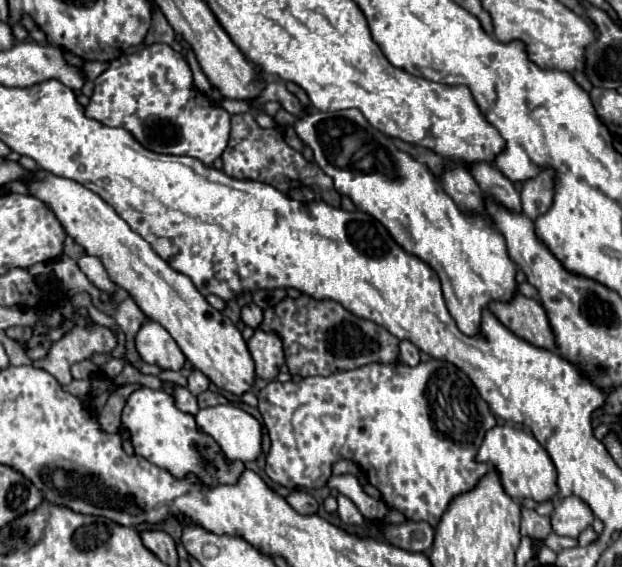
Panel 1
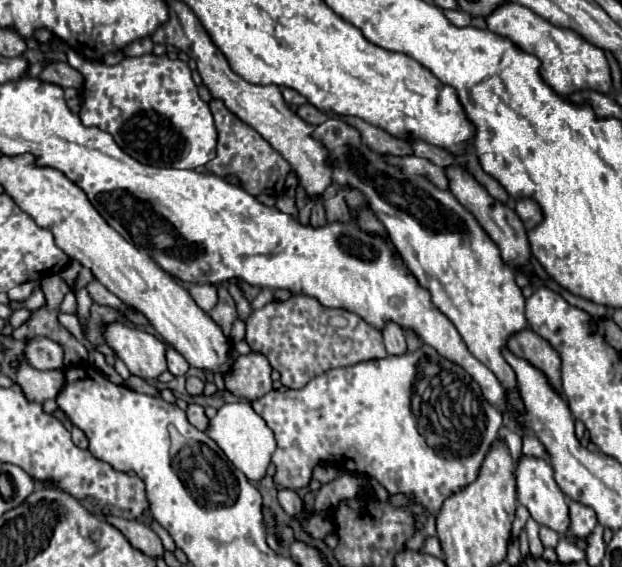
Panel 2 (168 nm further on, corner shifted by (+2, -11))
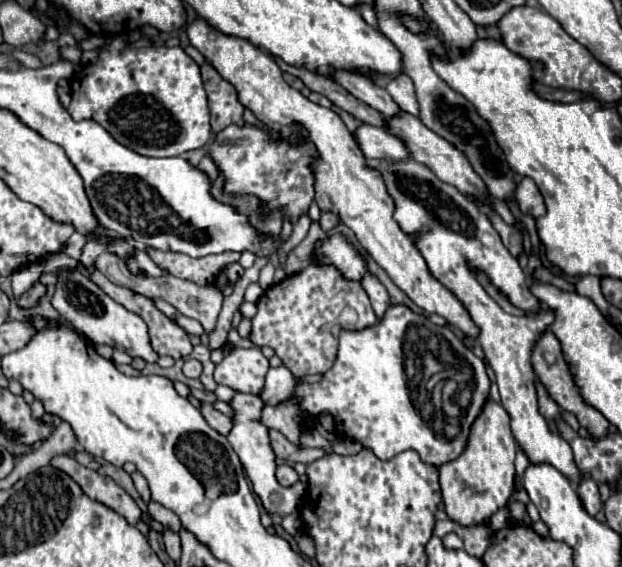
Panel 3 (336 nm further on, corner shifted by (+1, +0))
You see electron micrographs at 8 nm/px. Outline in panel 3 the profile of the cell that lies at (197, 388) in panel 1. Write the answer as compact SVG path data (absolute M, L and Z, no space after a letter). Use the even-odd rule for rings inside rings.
M187 359L185 365L183 365L183 375L191 377L191 379L199 379L199 375L201 375L201 363L195 361L195 359Z

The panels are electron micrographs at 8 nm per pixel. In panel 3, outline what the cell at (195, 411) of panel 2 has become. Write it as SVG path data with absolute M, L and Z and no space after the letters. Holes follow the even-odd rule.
M201 401L201 415L205 417L205 421L215 429L219 431L221 435L227 435L231 431L231 419L227 415L223 415L221 411L217 411L213 407L213 403L207 403L207 401Z

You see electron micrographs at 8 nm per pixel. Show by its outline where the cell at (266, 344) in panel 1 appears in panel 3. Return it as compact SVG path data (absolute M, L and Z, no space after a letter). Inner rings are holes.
M257 347L233 349L215 367L215 381L235 391L261 395L267 371L269 361Z

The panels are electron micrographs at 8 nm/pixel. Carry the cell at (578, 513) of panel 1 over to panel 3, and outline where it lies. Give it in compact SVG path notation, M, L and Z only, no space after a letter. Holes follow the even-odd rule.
M585 477L585 479L579 483L577 493L579 493L579 499L581 499L585 511L595 517L595 515L601 511L601 499L599 499L597 483L595 483L591 477Z

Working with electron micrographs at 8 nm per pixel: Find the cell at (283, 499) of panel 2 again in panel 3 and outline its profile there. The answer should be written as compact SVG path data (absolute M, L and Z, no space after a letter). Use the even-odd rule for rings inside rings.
M279 465L279 467L277 467L277 481L279 481L283 487L291 487L291 485L295 485L295 483L299 481L299 475L295 473L293 467L289 467L289 465Z

